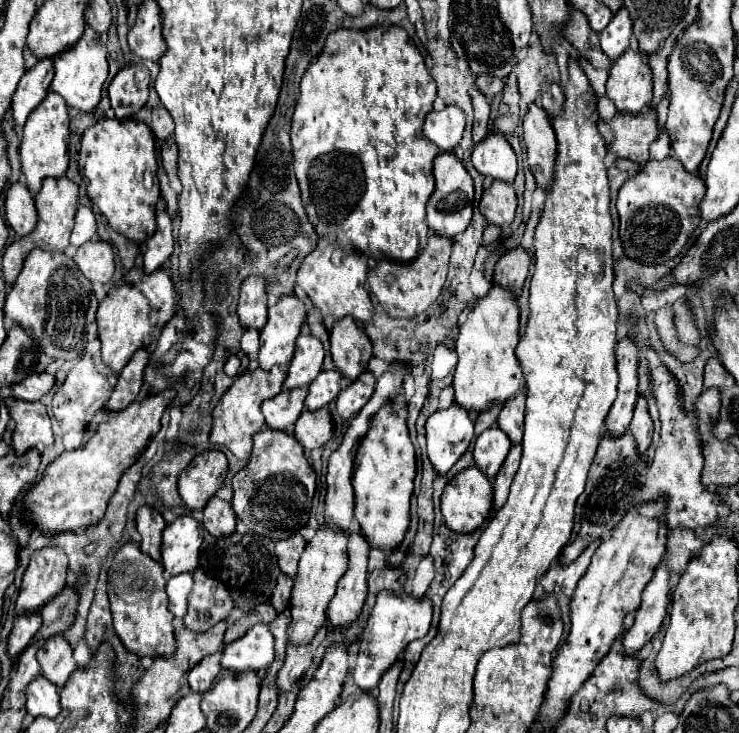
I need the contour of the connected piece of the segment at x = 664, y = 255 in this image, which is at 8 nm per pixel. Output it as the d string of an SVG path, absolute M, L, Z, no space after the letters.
M667 157L663 161L647 161L643 169L639 169L635 177L629 177L619 189L619 201L617 201L619 221L621 221L619 237L625 255L643 265L659 265L677 257L701 221L699 203L703 195L705 195L705 183L697 175L687 173L675 157Z

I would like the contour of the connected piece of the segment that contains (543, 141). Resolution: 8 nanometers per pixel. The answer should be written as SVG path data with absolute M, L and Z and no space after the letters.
M531 103L527 115L523 117L523 141L527 147L527 161L531 173L535 175L537 185L541 189L547 189L553 181L557 143L551 119L547 111L537 103Z

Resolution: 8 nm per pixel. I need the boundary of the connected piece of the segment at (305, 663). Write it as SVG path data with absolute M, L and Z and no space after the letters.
M289 645L287 647L287 659L277 675L279 691L289 691L301 681L301 677L305 675L305 671L311 665L311 655L313 655L311 645L307 645L307 647Z

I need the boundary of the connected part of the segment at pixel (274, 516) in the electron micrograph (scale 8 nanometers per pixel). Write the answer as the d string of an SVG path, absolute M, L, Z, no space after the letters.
M267 427L259 433L255 433L251 459L233 477L233 501L231 501L231 505L233 505L233 511L237 513L237 517L241 517L253 533L271 537L273 541L281 541L281 539L287 539L289 535L297 533L303 525L307 525L313 495L315 495L315 471L305 459L303 445L297 443L297 439L293 435L287 435L285 431L271 431Z

